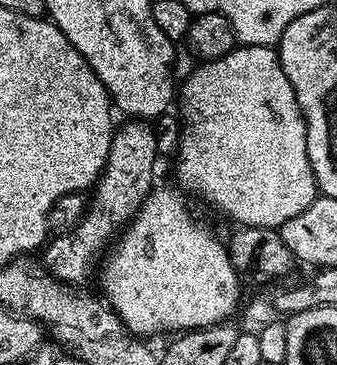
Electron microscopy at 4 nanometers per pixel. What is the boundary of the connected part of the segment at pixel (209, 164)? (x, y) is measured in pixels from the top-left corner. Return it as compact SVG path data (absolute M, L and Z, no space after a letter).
M237 45L225 57L217 57L200 62L199 67L191 71L187 80L182 80L177 91L177 107L183 110L183 136L179 139L179 160L175 163L175 175L179 183L187 191L196 191L207 203L212 203L223 215L228 215L235 225L244 227L273 227L280 228L285 221L297 217L317 197L315 174L307 152L307 126L303 120L301 109L297 105L297 97L293 93L293 85L289 85L289 77L285 77L285 69L281 69L275 47L248 47Z

